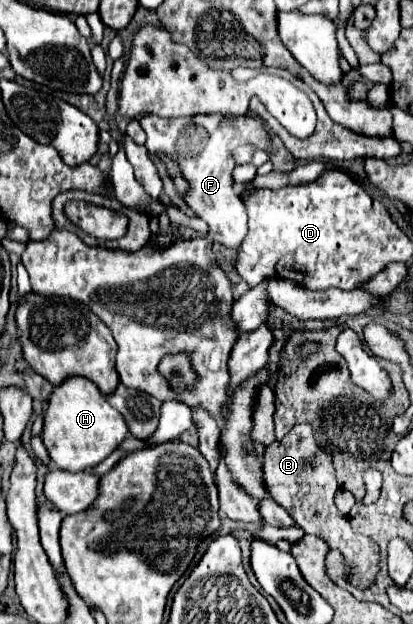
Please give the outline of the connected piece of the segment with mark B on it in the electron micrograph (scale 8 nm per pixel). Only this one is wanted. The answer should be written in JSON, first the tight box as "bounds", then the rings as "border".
{"bounds":[263,424,379,588],"border":[[[297,424],[285,436],[285,440],[267,446],[263,474],[269,496],[291,514],[299,528],[303,528],[307,534],[321,536],[329,544],[329,548],[339,550],[345,556],[347,564],[357,566],[355,574],[349,578],[351,584],[355,588],[371,586],[379,572],[379,548],[367,536],[353,532],[349,520],[337,510],[333,502],[333,496],[339,488],[335,480],[335,468],[329,452],[325,452],[325,448],[315,440],[315,432],[309,424]]]}

